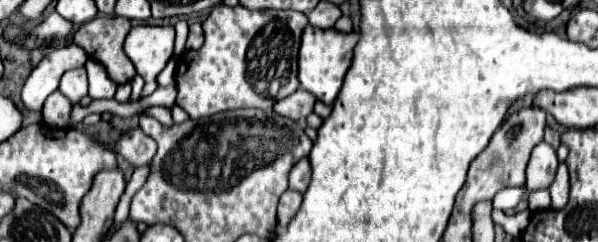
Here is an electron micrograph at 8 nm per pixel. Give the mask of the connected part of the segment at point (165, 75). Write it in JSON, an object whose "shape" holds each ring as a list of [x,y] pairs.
{"shape":[[[170,59],[168,65],[158,75],[158,85],[160,87],[168,87],[168,85],[174,83],[174,69],[176,69],[176,63],[174,63],[174,59]]]}

